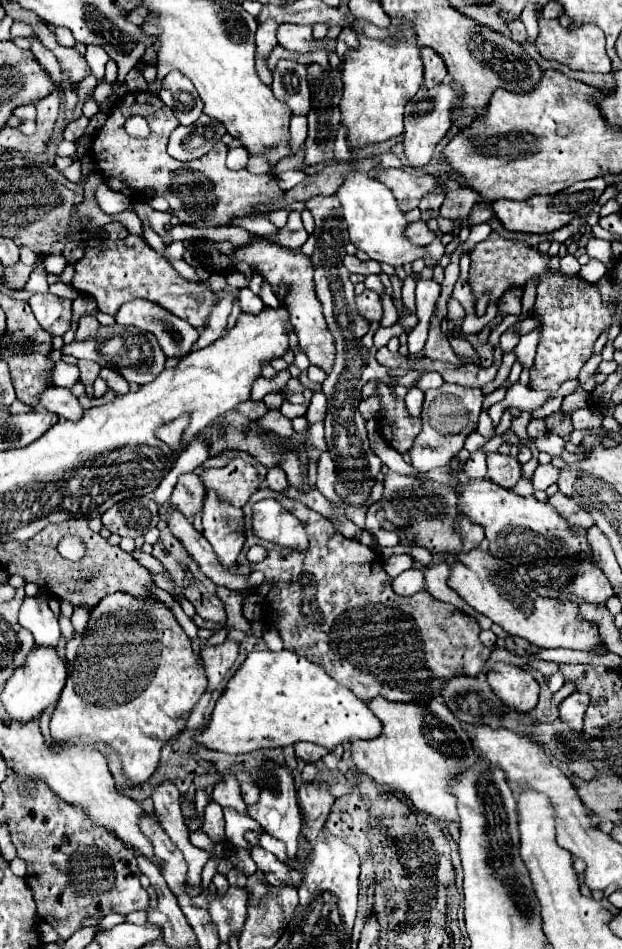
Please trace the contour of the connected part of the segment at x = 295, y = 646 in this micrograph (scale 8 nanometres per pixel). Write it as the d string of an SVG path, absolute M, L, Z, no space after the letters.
M259 488L243 506L245 522L251 516L251 506L271 496L303 520L309 532L309 550L301 554L255 538L249 524L245 524L245 546L261 544L267 550L267 558L251 564L251 570L261 570L271 582L265 608L267 624L279 630L287 650L321 664L361 700L383 696L391 702L427 704L429 694L441 694L445 682L457 674L477 676L485 668L491 650L481 644L481 628L471 616L435 600L427 590L409 598L397 596L391 588L391 576L385 572L377 552L371 552L369 546L353 538L337 534L327 518L303 502L269 488Z

